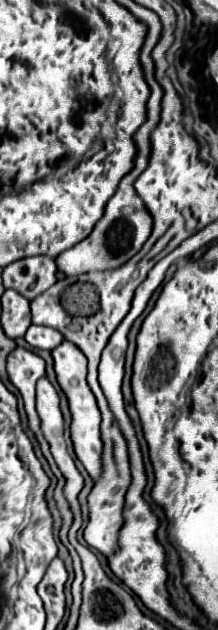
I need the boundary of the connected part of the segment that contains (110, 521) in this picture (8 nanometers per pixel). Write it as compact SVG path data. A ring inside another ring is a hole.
M109 460L109 468L101 464L101 476L89 494L89 524L85 528L87 544L105 556L113 554L113 548L117 548L117 536L123 524L119 496L115 492L117 486L115 466L113 460Z

